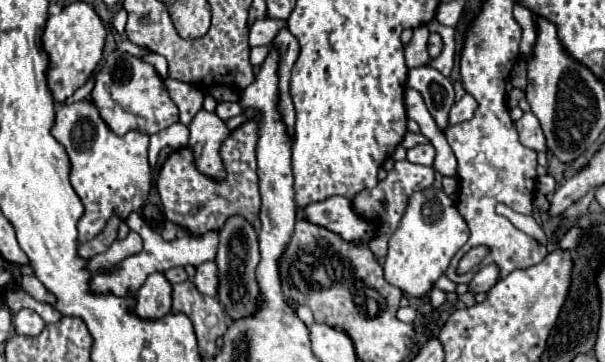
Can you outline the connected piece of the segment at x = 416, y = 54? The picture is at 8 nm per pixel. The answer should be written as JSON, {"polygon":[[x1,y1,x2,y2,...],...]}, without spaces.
{"polygon":[[421,26,413,32,413,38,409,46,405,48,405,60,409,68,419,68,429,64,429,54,427,54,427,38,429,38,429,28]]}

